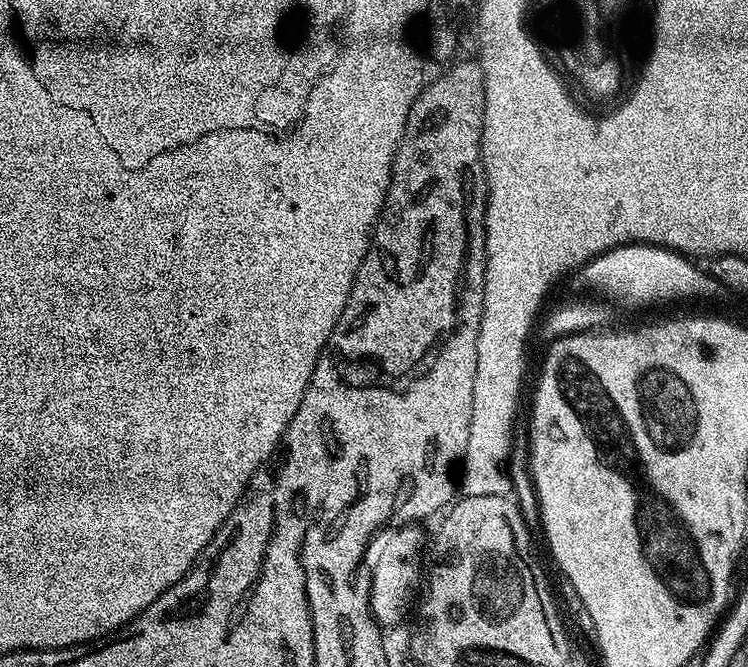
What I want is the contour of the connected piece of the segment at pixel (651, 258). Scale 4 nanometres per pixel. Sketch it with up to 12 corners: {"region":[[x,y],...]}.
{"region":[[623,244],[579,269],[628,306],[722,302],[728,291],[683,253]]}

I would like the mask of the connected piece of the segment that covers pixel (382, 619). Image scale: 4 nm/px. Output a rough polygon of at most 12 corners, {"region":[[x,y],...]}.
{"region":[[420,526],[389,531],[366,584],[366,608],[394,627],[422,588]]}

